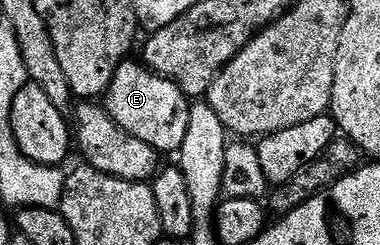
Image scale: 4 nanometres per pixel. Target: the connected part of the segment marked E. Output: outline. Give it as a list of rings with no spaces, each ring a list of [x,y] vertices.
[[[124,61],[118,64],[111,77],[111,83],[105,90],[103,106],[111,121],[115,121],[119,129],[127,129],[131,137],[147,141],[147,145],[151,145],[159,153],[180,152],[183,137],[187,137],[190,100],[181,92],[179,85],[156,75],[144,62]]]

